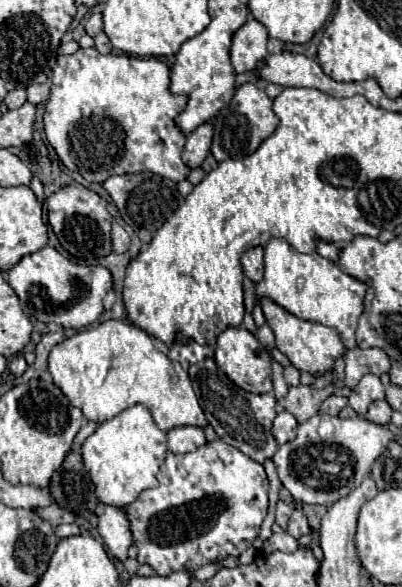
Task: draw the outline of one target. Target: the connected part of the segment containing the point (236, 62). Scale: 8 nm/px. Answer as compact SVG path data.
M252 16L246 20L242 28L232 36L230 60L234 72L250 72L258 66L260 60L266 58L268 50L268 32L266 28L254 20Z

